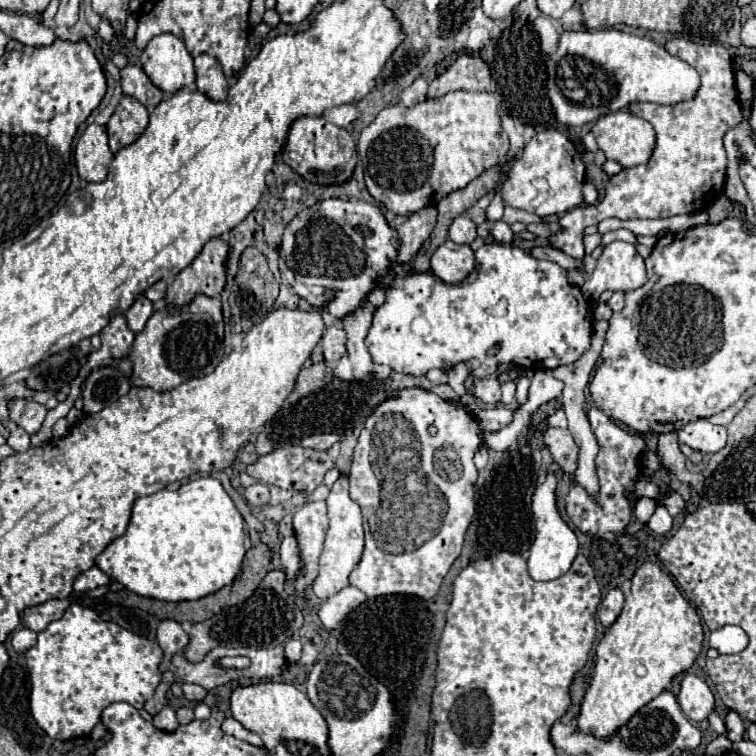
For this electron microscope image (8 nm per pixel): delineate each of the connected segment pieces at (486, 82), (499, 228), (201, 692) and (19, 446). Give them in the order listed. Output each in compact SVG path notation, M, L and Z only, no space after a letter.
M461 54L443 76L435 78L429 84L427 98L439 98L455 90L471 90L471 92L491 90L489 66L479 56Z
M495 222L493 224L493 238L495 242L501 242L501 244L511 244L513 242L513 230L507 222Z
M185 684L183 692L185 692L185 696L189 700L195 700L195 702L199 702L199 700L205 698L205 688L201 688L199 684Z
M15 428L9 438L7 444L15 450L15 452L27 452L29 450L29 434L23 428Z

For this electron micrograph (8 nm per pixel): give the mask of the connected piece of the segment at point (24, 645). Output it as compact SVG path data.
M21 628L21 630L17 630L17 632L13 634L11 644L13 644L13 648L15 648L17 652L25 652L25 650L29 650L29 648L35 644L35 638L37 638L37 634L35 634L33 630Z

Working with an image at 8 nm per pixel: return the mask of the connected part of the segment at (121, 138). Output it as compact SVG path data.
M123 96L119 106L115 108L113 116L107 122L109 134L109 148L117 152L119 148L135 142L149 124L147 108L131 96Z

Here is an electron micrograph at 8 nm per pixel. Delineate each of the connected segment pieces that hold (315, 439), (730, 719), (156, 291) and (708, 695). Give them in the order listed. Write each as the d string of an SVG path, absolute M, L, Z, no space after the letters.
M317 434L317 436L309 436L305 438L301 444L305 448L315 448L315 450L329 450L333 444L339 442L337 434Z
M729 712L725 718L725 726L727 726L727 738L731 742L741 742L745 738L745 724L739 718L737 712Z
M159 280L159 282L155 282L155 284L145 292L145 296L147 296L151 302L157 302L157 300L161 300L161 298L165 296L165 288L167 288L167 284L165 284L163 280Z
M685 674L683 676L683 680L679 682L677 702L683 710L683 714L695 722L705 720L715 706L715 698L713 698L711 688L697 674Z

